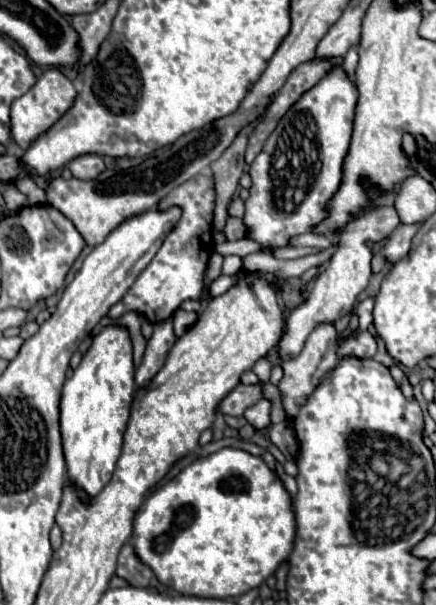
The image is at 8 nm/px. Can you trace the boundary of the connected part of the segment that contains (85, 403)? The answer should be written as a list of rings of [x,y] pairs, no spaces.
[[[106,325],[92,337],[74,375],[66,379],[60,401],[60,431],[68,479],[88,495],[98,495],[112,477],[116,459],[122,451],[122,435],[134,391],[132,341],[128,329],[122,325]]]

